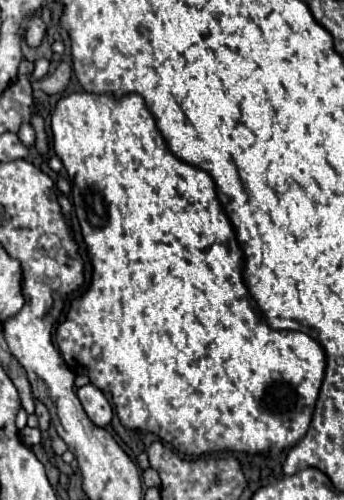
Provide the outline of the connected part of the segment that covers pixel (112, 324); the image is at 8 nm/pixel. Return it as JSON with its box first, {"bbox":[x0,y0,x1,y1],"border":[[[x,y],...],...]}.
{"bbox":[52,93,326,457],"border":[[[72,93],[58,101],[52,113],[52,133],[54,133],[54,151],[62,159],[70,183],[72,183],[72,203],[76,207],[76,215],[82,227],[82,237],[88,245],[88,255],[94,265],[92,285],[90,289],[72,301],[66,321],[58,327],[56,341],[62,353],[62,359],[76,373],[90,377],[90,383],[112,397],[120,423],[128,431],[146,431],[154,433],[164,443],[170,443],[176,451],[188,457],[200,457],[204,453],[222,453],[236,451],[248,455],[276,457],[288,447],[296,445],[308,431],[312,421],[312,411],[318,401],[320,385],[326,371],[326,353],[318,341],[300,331],[276,331],[270,329],[258,311],[248,285],[244,281],[244,251],[238,245],[236,231],[226,217],[218,197],[214,179],[172,155],[166,147],[162,133],[156,127],[156,121],[146,107],[140,95],[126,95],[122,99],[114,99],[110,95],[94,95],[94,93]]]}

